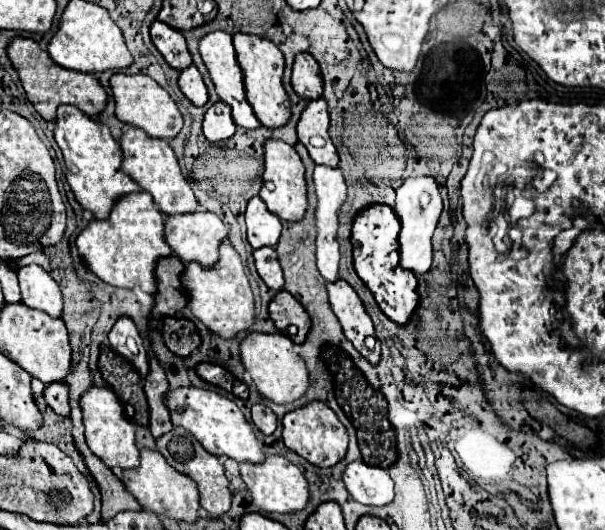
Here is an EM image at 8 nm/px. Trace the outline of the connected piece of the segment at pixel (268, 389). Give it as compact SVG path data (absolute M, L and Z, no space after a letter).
M250 333L240 343L240 353L242 353L242 363L252 375L256 389L266 399L286 405L306 395L310 387L308 367L304 365L304 359L296 353L292 339L286 337L284 333L272 333L272 335L270 333Z

